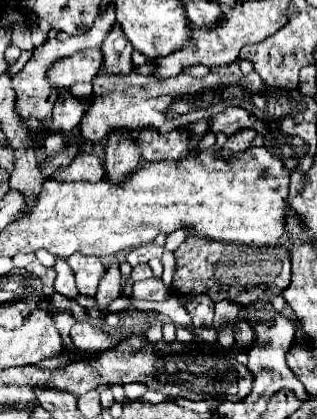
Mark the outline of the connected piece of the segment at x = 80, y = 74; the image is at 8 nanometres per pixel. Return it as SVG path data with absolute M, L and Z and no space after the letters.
M81 50L73 56L63 56L47 70L47 80L57 88L69 88L77 82L91 82L103 62L101 50Z

